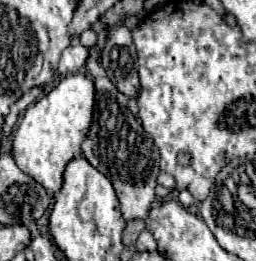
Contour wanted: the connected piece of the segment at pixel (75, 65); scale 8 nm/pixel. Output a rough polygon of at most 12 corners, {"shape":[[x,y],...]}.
{"shape":[[85,45],[63,51],[59,73],[77,73],[89,57]]}

